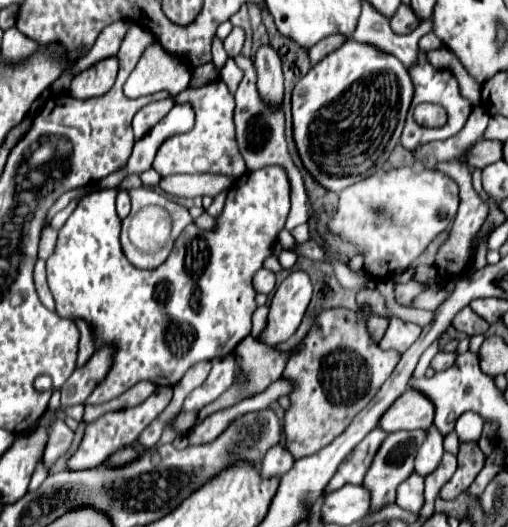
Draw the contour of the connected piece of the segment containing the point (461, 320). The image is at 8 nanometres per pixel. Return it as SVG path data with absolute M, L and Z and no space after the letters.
M470 307L462 309L462 313L458 313L458 315L454 317L452 325L454 325L460 333L466 333L468 337L472 337L472 335L480 335L480 333L486 333L488 327L490 327L490 323L484 321L480 315L476 315Z

